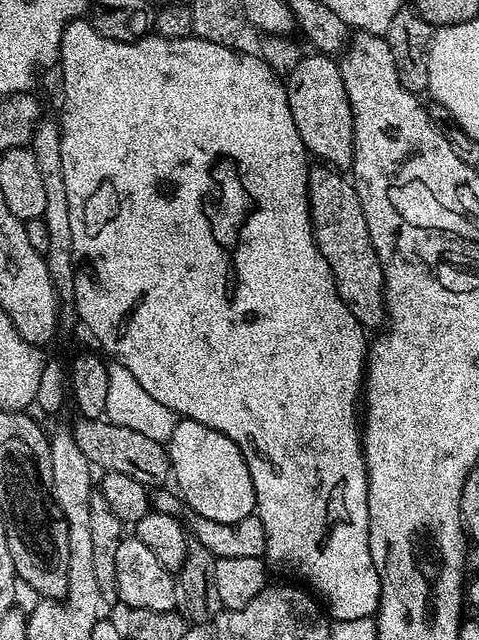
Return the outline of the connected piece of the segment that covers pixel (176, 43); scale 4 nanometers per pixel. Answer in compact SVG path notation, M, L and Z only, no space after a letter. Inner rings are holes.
M76 16L66 25L62 33L60 47L60 66L62 62L62 114L60 125L62 139L60 152L62 153L62 171L64 172L64 188L68 196L68 224L72 224L72 248L74 257L80 263L74 276L74 305L77 317L98 337L98 342L111 355L113 361L118 362L132 376L136 376L136 384L152 396L152 400L160 400L164 408L174 411L182 418L191 418L213 430L220 431L228 436L240 448L244 460L248 464L248 472L252 476L254 485L254 501L256 503L256 517L264 524L266 533L266 558L271 563L279 562L282 566L291 566L299 570L324 597L330 601L329 613L335 614L338 622L370 618L377 611L378 597L382 595L382 585L378 579L378 572L374 568L374 561L370 555L370 521L368 520L368 504L366 503L366 459L362 457L362 439L360 437L360 395L364 390L364 371L366 368L366 351L368 338L365 338L364 327L358 323L356 316L340 300L336 292L336 284L332 272L328 268L328 260L320 252L314 239L314 227L310 224L310 201L306 198L306 176L308 173L308 151L300 140L300 132L296 132L296 124L292 120L292 112L288 108L288 96L283 79L261 57L250 54L237 54L230 50L229 45L221 42L209 42L197 36L188 38L159 38L147 36L137 42L114 42L104 38L85 17Z

